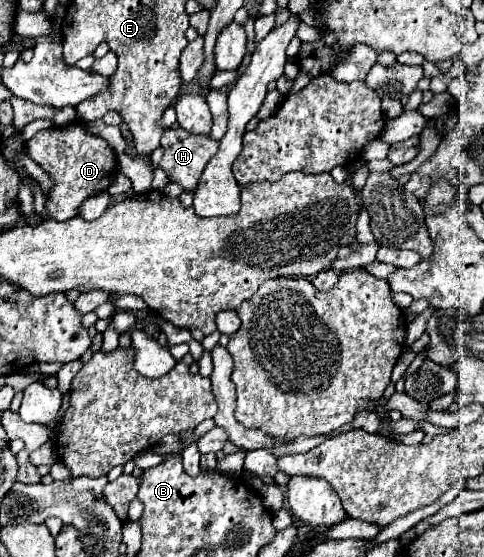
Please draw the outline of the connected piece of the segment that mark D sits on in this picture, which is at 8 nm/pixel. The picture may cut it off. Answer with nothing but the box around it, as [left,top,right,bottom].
[27,123,117,221]

